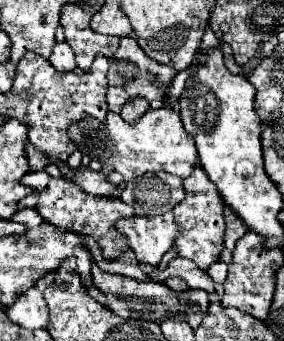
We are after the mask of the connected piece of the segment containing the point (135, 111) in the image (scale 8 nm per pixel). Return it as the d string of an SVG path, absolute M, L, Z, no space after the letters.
M135 97L135 99L131 99L131 101L127 101L127 103L123 105L123 109L121 109L121 117L123 117L125 121L133 123L133 119L139 119L139 115L143 115L147 109L149 109L147 99L139 99L139 97Z

